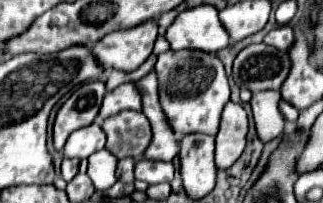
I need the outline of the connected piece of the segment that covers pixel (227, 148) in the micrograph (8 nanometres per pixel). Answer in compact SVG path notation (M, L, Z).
M227 103L221 127L217 133L217 149L215 149L215 165L219 169L231 167L243 153L247 143L247 131L249 131L249 119L243 105Z

